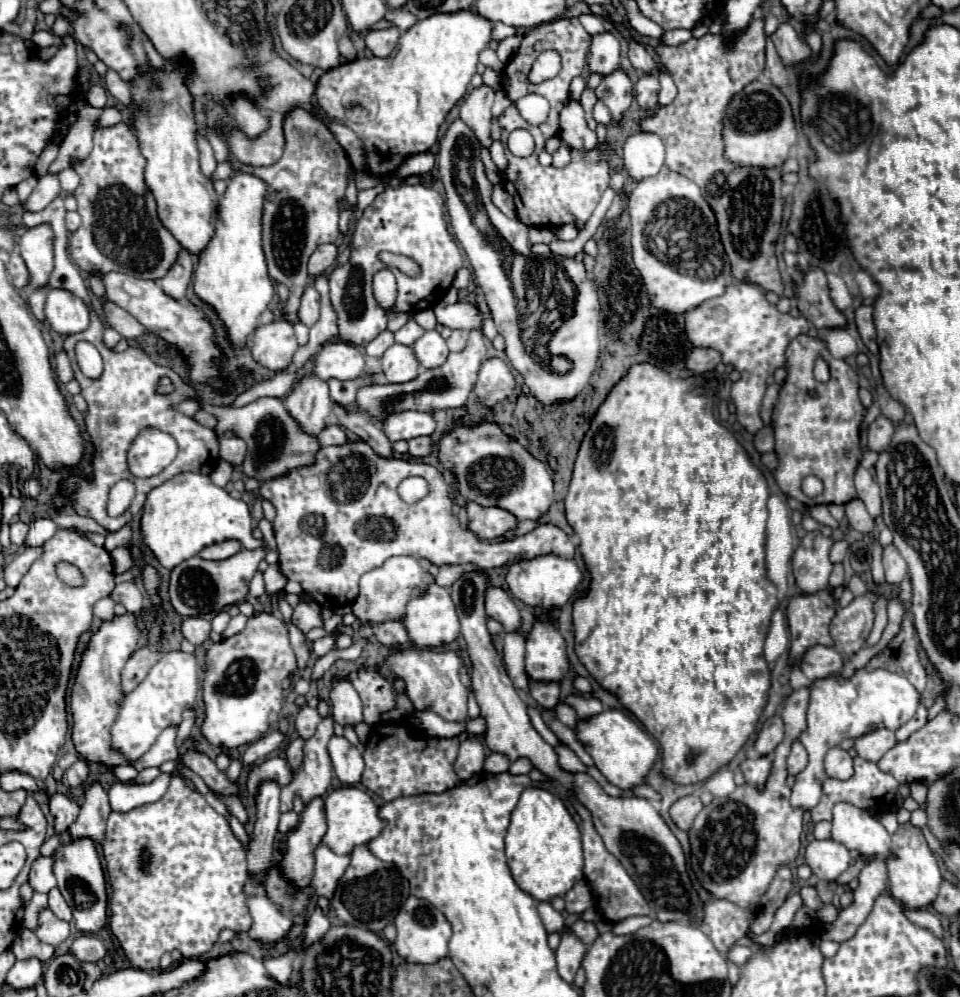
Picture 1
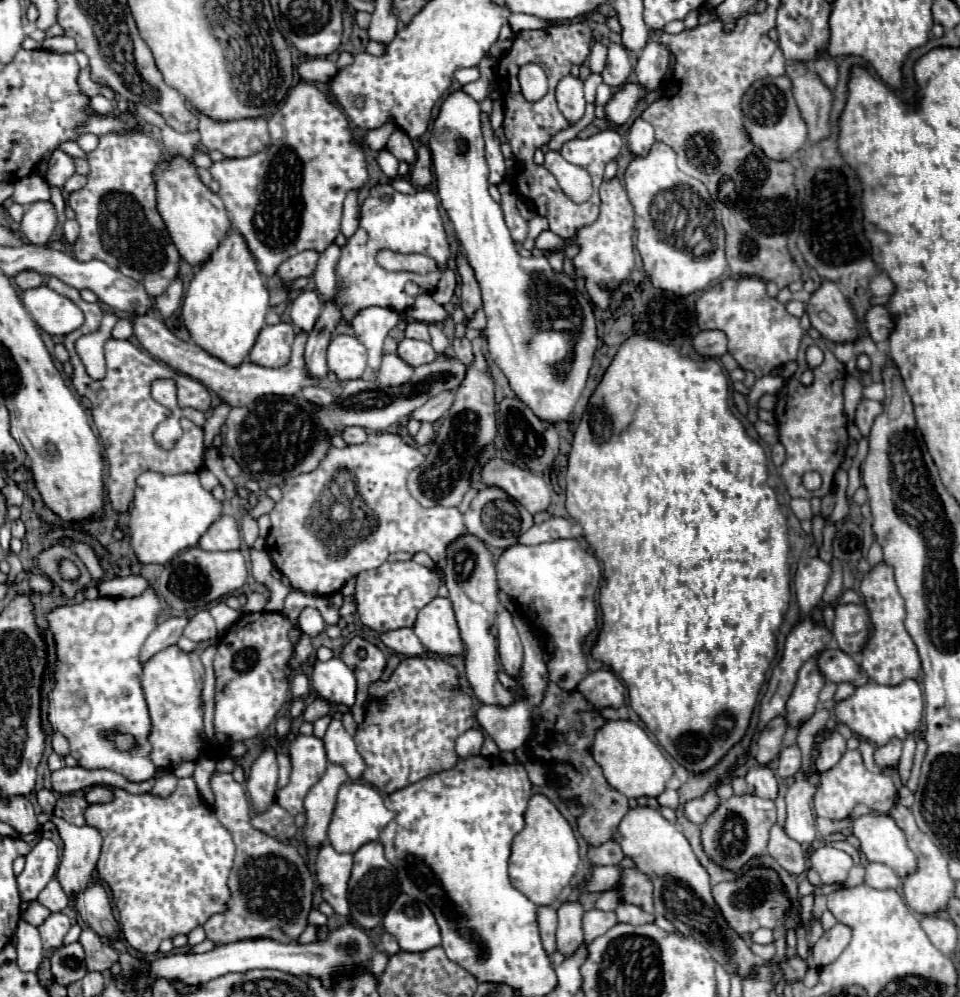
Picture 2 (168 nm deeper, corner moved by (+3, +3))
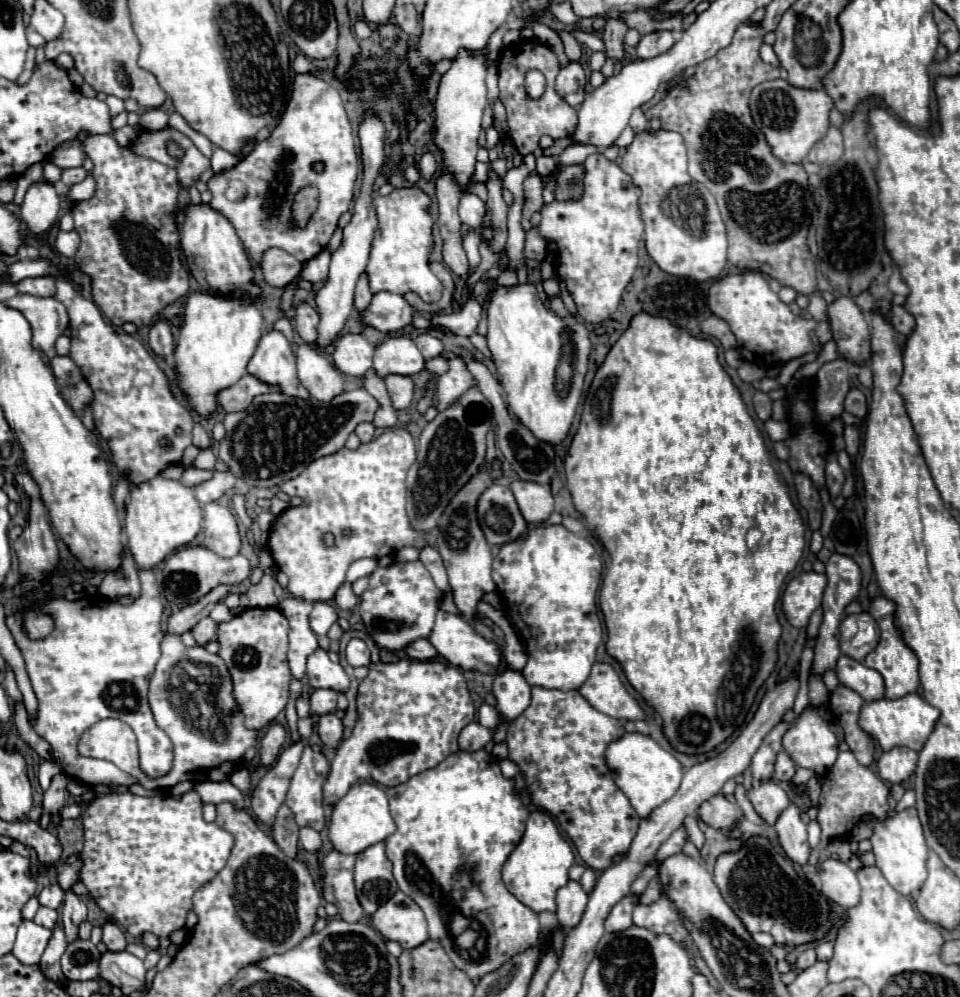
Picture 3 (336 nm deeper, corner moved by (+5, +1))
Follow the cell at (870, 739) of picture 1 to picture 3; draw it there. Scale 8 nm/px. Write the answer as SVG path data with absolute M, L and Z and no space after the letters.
M893 747L891 751L885 751L879 761L877 769L883 781L889 783L903 783L917 767L917 751L911 751L907 747Z

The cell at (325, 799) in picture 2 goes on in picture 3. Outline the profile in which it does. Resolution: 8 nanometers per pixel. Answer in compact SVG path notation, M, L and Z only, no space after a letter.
M403 659L399 663L375 663L369 667L369 675L361 681L359 693L357 693L357 723L335 753L335 759L331 763L331 771L323 785L323 803L333 805L337 803L347 789L359 781L373 781L383 787L395 787L405 781L409 781L413 775L437 767L443 759L457 753L457 737L465 725L469 725L475 717L475 705L467 691L465 677L459 667L453 667L449 663L429 659L429 661L417 661L417 659Z

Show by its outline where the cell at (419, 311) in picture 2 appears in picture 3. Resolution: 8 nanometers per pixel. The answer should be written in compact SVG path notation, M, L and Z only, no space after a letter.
M395 293L373 295L373 301L367 307L367 311L361 313L363 323L367 323L383 333L399 331L399 329L411 325L413 317L415 317L415 311L409 305L409 301L403 295L395 295Z

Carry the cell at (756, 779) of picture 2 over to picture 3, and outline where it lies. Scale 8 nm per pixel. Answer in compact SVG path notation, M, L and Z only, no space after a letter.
M773 779L753 783L753 787L747 791L747 797L767 825L775 825L779 813L791 803L785 789Z

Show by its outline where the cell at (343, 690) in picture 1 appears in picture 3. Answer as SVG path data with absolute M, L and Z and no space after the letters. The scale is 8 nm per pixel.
M323 649L309 655L307 679L313 689L333 689L337 693L347 693L349 689L349 675L339 663L333 663Z

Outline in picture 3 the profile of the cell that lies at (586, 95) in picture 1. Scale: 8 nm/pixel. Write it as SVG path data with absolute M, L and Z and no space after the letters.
M559 31L559 37L563 39L567 57L569 57L573 63L579 63L579 59L581 59L581 45L579 45L569 33L565 33L565 31Z

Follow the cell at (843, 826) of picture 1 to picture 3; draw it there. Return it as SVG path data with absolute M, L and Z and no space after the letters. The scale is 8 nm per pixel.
M915 807L903 809L893 817L887 817L885 821L877 821L873 827L871 835L871 845L873 845L873 855L875 863L881 869L883 877L903 895L915 893L923 881L927 879L927 869L925 869L925 859L927 859L927 845L923 837L921 823L917 819Z

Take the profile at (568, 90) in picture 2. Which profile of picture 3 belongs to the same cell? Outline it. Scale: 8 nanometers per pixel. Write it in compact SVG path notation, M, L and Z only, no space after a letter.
M569 63L569 67L561 69L557 75L557 85L555 91L571 105L571 107L579 107L585 99L585 71L579 63Z

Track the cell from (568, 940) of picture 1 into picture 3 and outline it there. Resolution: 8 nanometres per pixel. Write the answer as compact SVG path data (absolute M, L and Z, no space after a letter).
M569 881L565 887L557 891L557 921L559 921L559 931L567 935L579 921L581 915L587 907L589 895L581 889L577 881Z

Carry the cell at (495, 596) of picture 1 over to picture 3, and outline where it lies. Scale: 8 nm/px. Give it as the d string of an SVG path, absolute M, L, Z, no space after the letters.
M505 669L501 675L497 675L495 683L493 683L493 695L497 697L497 711L503 717L503 725L493 733L493 741L503 741L505 739L505 731L507 725L519 717L525 707L529 707L531 701L531 687L529 683L525 683L525 677L521 675L521 671L513 671L513 669Z

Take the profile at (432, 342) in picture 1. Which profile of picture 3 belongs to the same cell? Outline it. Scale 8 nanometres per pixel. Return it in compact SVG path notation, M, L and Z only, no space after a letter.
M389 337L375 349L373 369L381 377L389 373L415 375L425 369L425 359L409 337Z

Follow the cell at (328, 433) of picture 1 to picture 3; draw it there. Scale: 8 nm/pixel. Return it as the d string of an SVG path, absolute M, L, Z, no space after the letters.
M361 423L357 425L355 435L361 439L361 443L369 443L375 437L375 427L371 423Z

